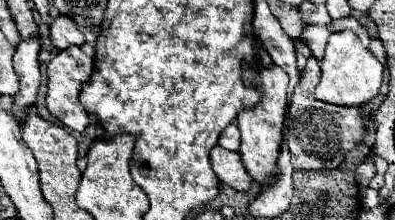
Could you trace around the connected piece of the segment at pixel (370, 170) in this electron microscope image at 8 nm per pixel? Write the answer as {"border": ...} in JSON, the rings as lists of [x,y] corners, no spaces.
{"border":[[[364,159],[364,163],[360,163],[358,169],[356,169],[356,179],[358,179],[358,183],[360,183],[362,187],[368,187],[368,181],[370,181],[374,175],[376,175],[376,169],[374,169],[374,165],[372,165],[368,159]]]}

